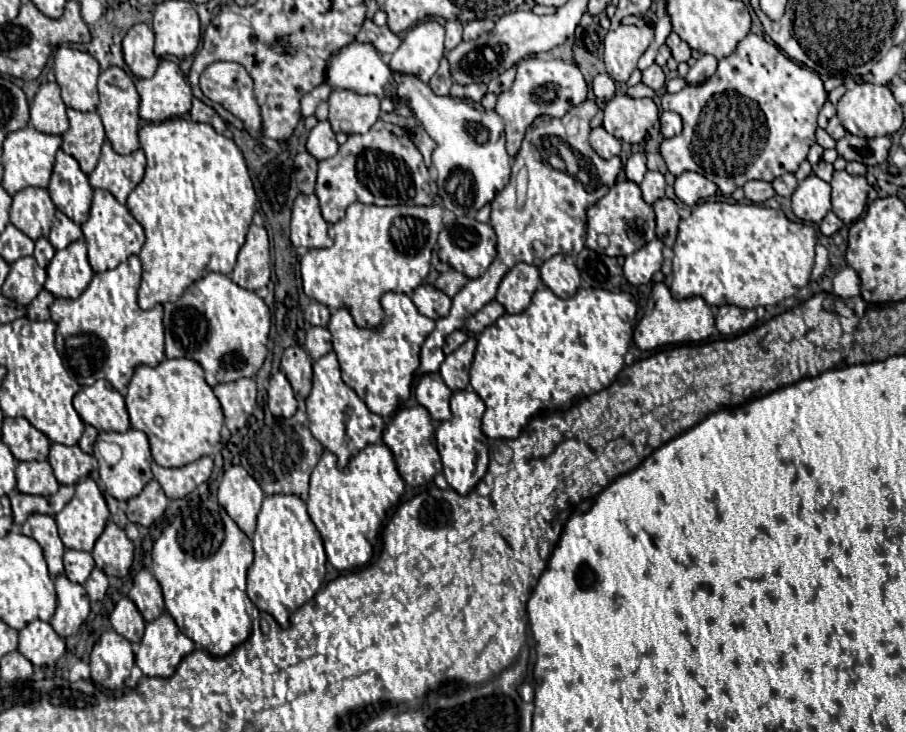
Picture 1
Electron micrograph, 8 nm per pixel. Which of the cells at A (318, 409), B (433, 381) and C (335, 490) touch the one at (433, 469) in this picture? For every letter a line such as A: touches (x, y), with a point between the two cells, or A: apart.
A: touches (382, 431)
B: touches (428, 412)
C: touches (394, 462)

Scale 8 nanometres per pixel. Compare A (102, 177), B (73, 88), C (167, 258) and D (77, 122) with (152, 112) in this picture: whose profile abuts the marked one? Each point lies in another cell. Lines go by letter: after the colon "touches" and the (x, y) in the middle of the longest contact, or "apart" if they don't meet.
A: apart
B: apart
C: touches (164, 120)
D: apart

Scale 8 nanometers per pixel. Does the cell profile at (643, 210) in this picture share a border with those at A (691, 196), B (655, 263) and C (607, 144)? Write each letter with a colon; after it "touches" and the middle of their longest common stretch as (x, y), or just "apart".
A: apart
B: touches (640, 247)
C: apart

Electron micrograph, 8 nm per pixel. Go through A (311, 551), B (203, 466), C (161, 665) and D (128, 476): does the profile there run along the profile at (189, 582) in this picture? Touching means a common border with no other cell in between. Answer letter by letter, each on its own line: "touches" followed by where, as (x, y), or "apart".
A: touches (246, 578)
B: touches (191, 491)
C: touches (180, 629)
D: apart

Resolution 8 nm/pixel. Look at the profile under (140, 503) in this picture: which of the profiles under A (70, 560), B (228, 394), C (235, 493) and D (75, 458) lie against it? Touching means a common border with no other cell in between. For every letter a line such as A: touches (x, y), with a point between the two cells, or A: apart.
A: apart
B: apart
C: apart
D: apart

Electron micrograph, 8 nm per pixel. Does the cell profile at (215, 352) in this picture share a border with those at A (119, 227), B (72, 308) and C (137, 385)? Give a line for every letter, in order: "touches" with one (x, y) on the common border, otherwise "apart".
A: apart
B: touches (163, 331)
C: touches (194, 361)

